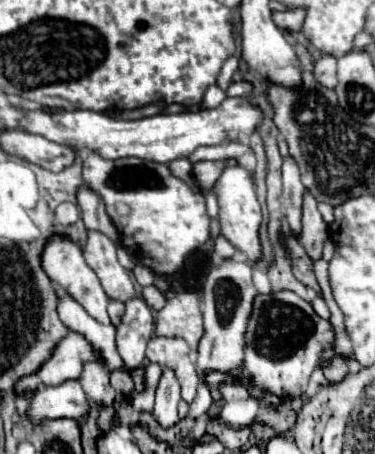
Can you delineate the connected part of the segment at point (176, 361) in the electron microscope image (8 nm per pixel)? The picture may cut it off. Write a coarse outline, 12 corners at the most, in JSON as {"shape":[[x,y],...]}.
{"shape":[[153,337],[147,359],[173,369],[193,401],[199,375],[183,339]]}

